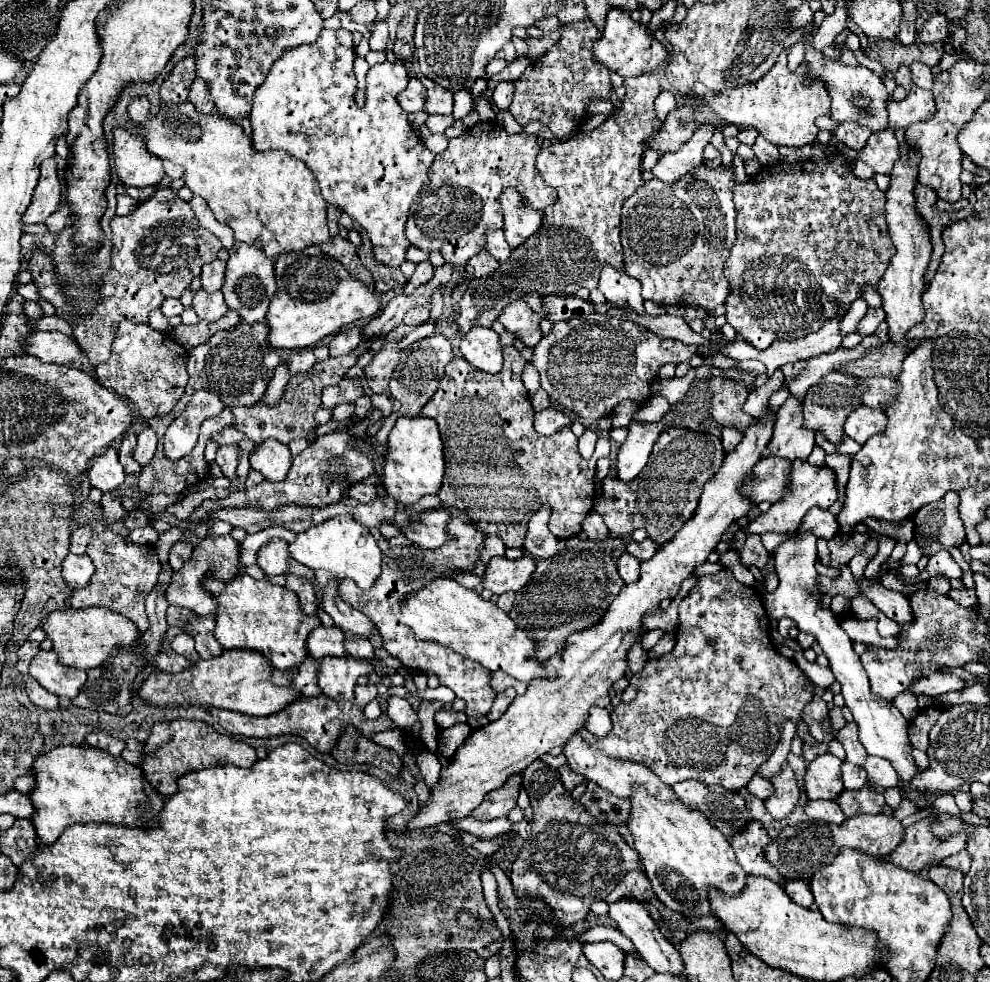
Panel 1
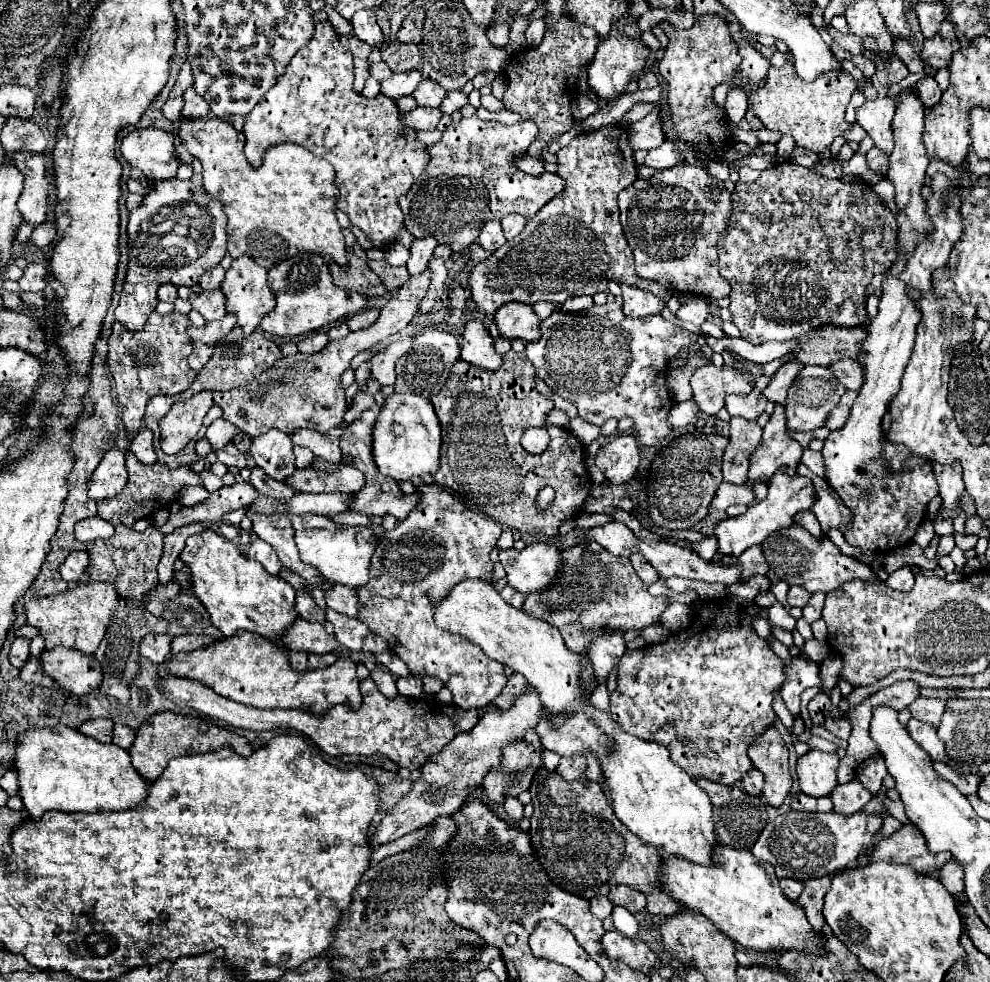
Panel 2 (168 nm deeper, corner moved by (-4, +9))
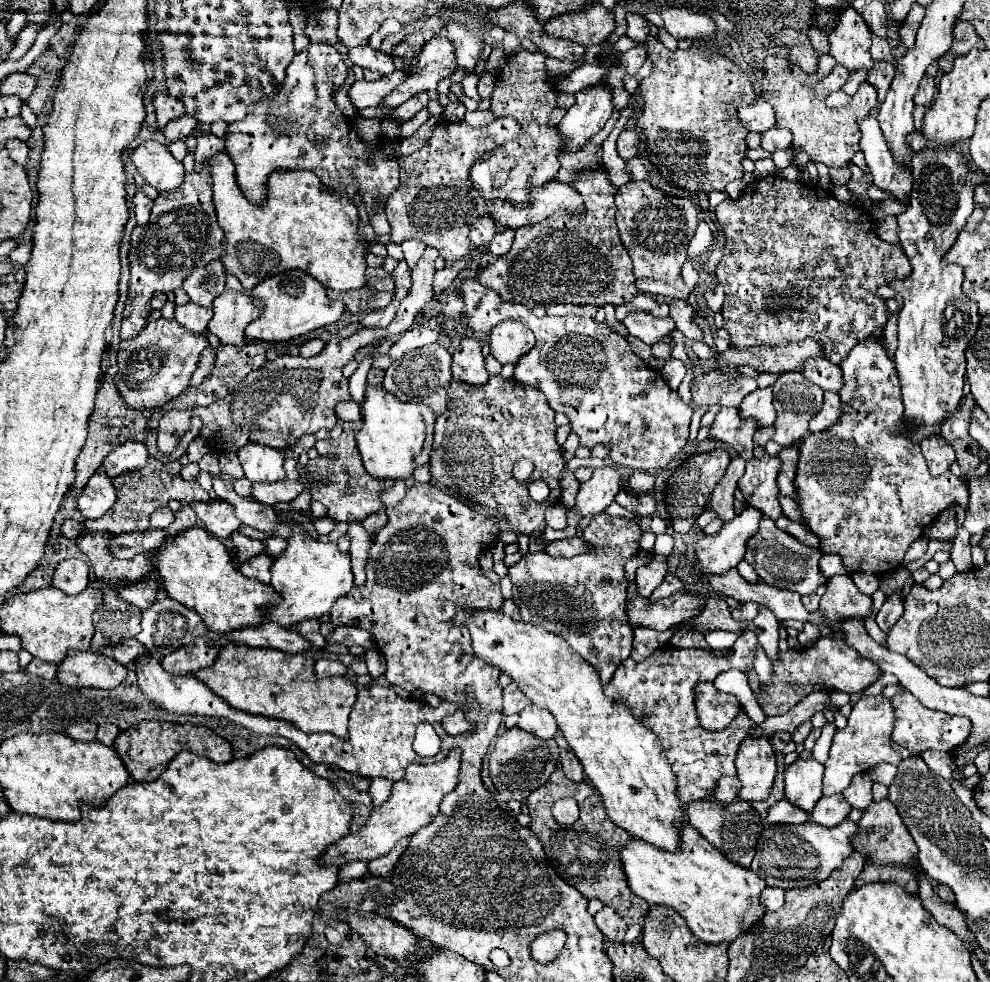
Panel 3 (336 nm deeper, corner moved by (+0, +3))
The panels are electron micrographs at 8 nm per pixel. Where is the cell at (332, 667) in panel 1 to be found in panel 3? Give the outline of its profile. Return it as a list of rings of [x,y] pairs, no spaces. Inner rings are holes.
[[[229,642],[221,648],[211,666],[201,668],[193,676],[207,684],[231,708],[267,718],[289,720],[307,734],[331,732],[347,738],[347,720],[357,700],[357,688],[347,676],[315,678],[313,664],[315,660],[307,654],[295,656],[273,648],[249,648]]]

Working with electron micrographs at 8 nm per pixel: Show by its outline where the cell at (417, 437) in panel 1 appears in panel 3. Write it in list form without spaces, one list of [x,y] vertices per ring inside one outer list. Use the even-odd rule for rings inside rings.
[[[367,386],[367,396],[361,406],[363,428],[357,432],[357,448],[363,458],[365,470],[379,480],[405,480],[415,468],[429,464],[431,460],[431,434],[435,414],[423,404],[401,402],[393,394],[385,392],[381,386]]]

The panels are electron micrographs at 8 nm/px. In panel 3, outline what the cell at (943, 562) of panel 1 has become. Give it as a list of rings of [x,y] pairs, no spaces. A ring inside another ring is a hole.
[[[779,494],[779,500],[781,500],[781,506],[783,506],[783,514],[785,514],[789,520],[795,520],[797,524],[803,524],[803,526],[805,526],[805,518],[801,516],[799,506],[797,506],[791,498],[781,496],[781,494]]]

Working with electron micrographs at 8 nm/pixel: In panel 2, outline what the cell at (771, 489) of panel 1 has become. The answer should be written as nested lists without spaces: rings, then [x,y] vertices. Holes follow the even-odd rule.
[[[723,482],[723,484],[717,488],[717,494],[715,494],[713,502],[711,502],[711,508],[725,512],[727,506],[731,506],[731,504],[745,504],[745,506],[749,506],[749,504],[753,504],[753,502],[755,502],[755,498],[753,498],[751,488],[749,488],[747,484],[737,486],[737,484]]]

